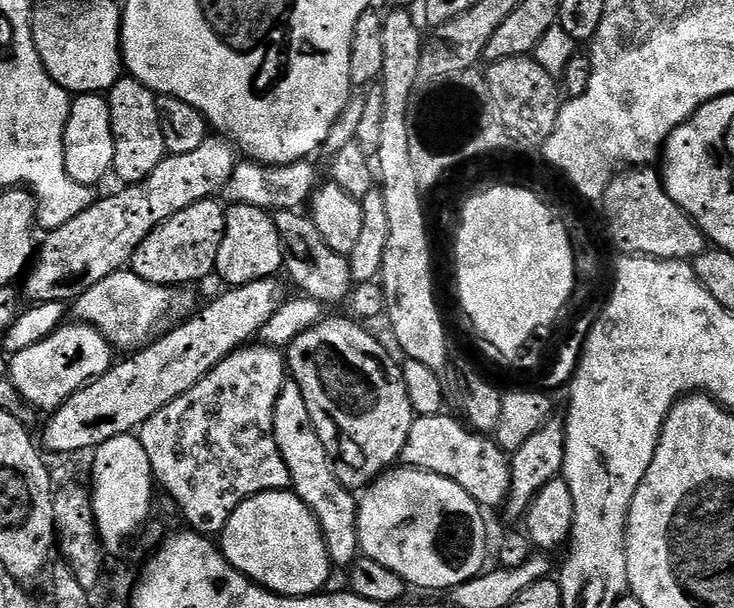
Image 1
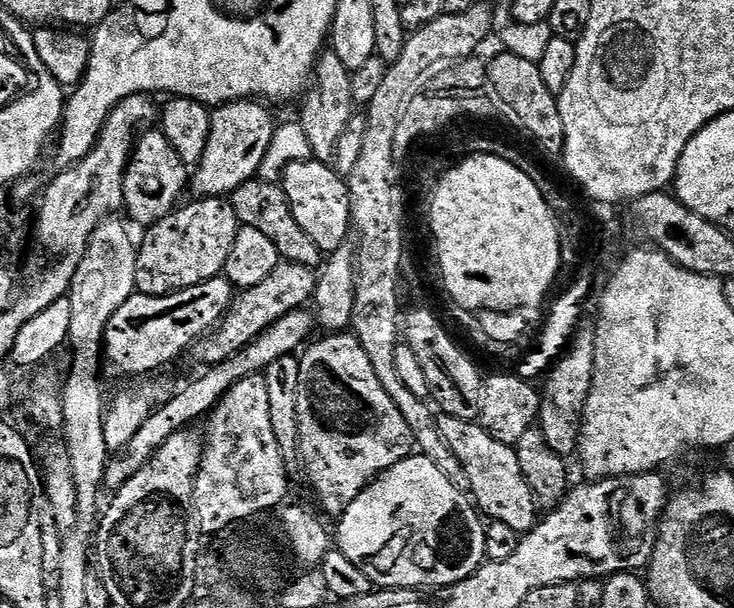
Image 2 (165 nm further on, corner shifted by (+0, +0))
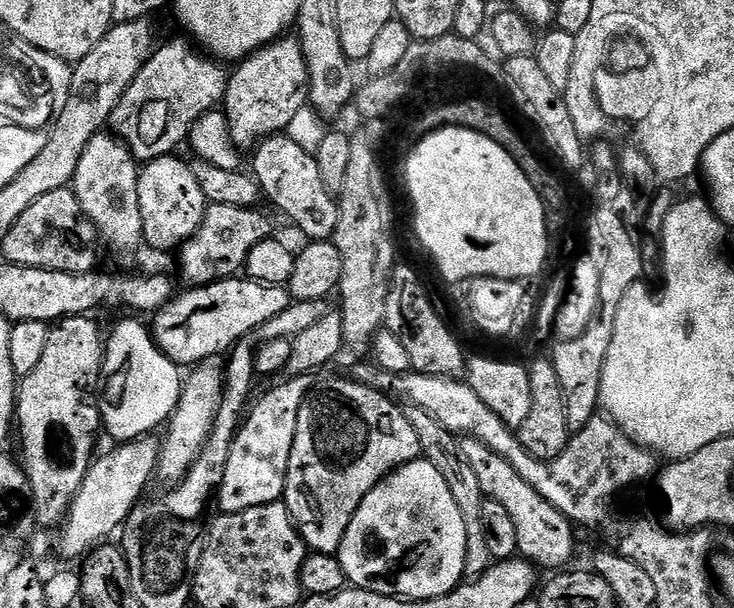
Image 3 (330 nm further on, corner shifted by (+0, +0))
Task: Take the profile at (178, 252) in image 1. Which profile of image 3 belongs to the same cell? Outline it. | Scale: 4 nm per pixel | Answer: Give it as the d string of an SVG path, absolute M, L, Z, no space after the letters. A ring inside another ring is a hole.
M209 204L198 230L178 249L180 276L188 286L212 284L215 280L235 277L243 269L250 250L272 235L271 222L256 208Z

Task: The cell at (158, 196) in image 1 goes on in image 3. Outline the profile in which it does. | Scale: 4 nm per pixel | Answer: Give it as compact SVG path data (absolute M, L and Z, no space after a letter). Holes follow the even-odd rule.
M281 38L256 49L231 69L222 111L228 119L236 147L252 150L261 140L287 133L294 114L298 114L298 110L307 104L308 71L302 46L295 38Z

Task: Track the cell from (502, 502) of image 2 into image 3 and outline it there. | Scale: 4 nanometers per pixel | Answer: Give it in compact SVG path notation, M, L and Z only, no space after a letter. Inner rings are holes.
M460 440L460 452L466 458L470 470L478 478L478 486L485 498L498 502L510 514L514 522L514 534L518 538L517 553L537 569L564 570L569 567L576 552L576 536L572 521L567 520L546 498L518 474L500 454L494 454L488 446L477 440Z

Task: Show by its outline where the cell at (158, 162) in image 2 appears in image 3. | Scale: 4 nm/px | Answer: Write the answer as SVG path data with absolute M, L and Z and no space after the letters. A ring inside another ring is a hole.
M179 155L163 156L149 160L140 168L138 178L138 206L142 210L144 244L156 252L179 249L198 230L208 211L208 200L194 178L191 165L179 160Z

